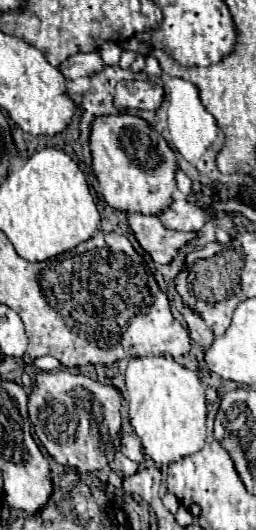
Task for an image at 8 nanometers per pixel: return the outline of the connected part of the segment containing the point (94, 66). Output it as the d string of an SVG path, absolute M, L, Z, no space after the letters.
M78 52L74 56L70 56L68 60L64 60L58 70L62 72L62 76L66 80L74 80L74 78L80 78L80 76L92 76L96 74L98 70L102 70L104 62L100 60L98 52Z

